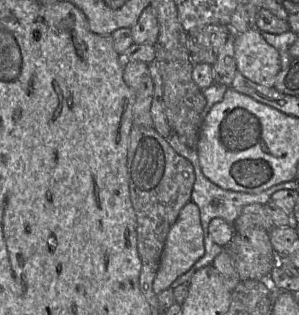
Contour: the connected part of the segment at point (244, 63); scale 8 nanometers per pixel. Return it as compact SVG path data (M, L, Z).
M252 28L234 36L234 59L237 71L245 78L268 88L274 87L280 56L266 43L261 31Z

